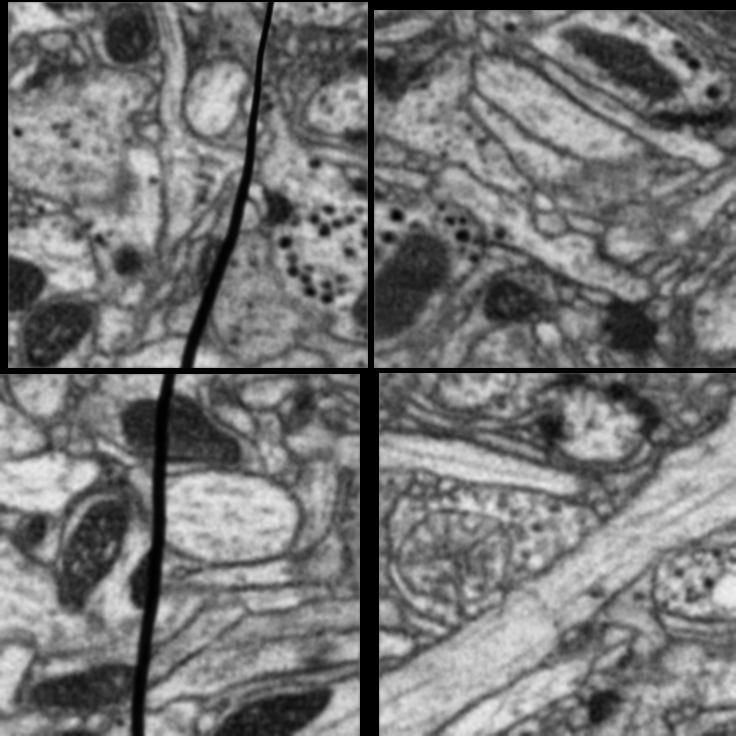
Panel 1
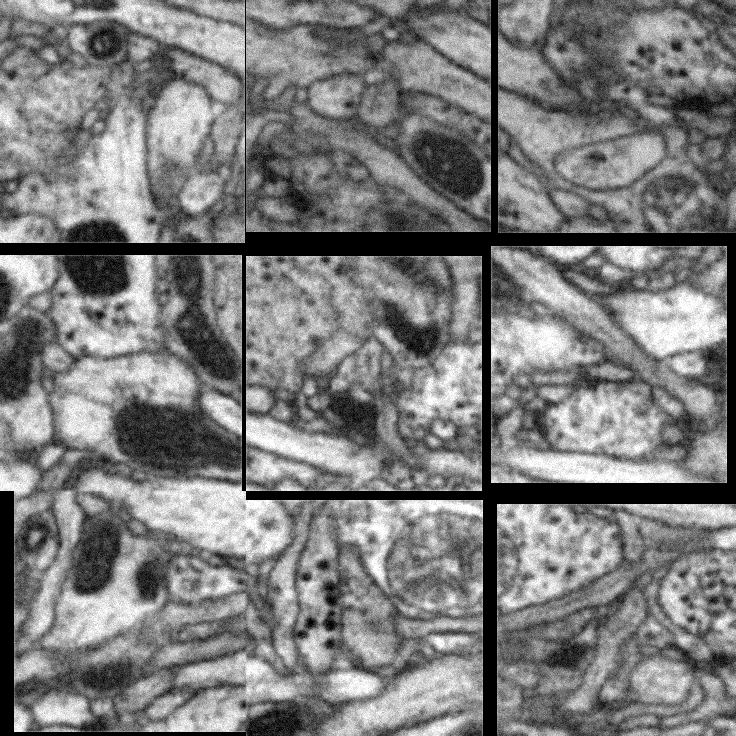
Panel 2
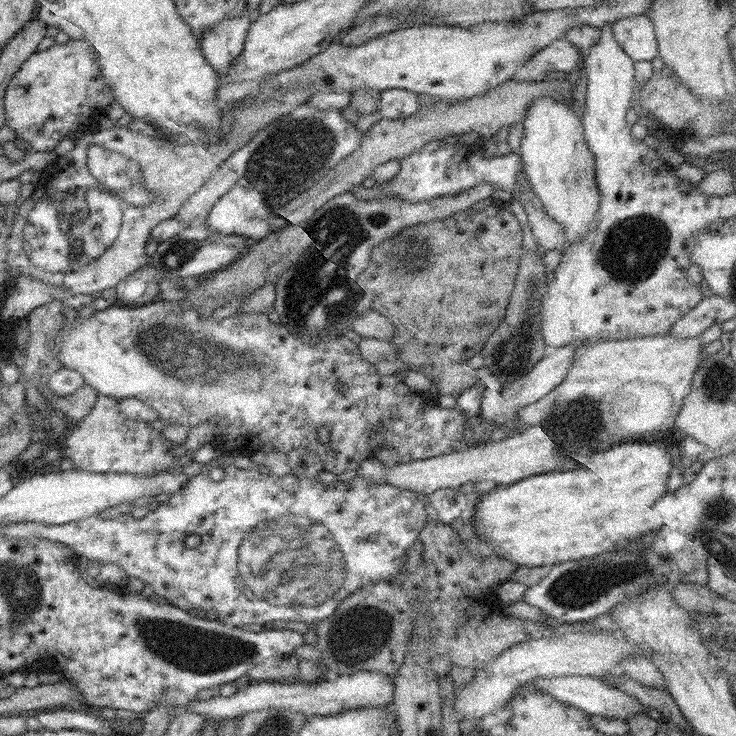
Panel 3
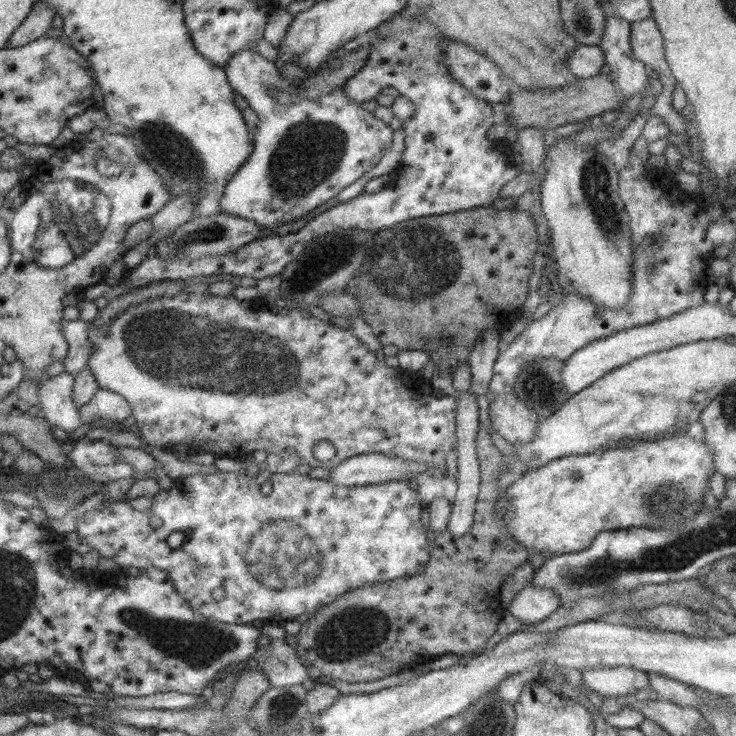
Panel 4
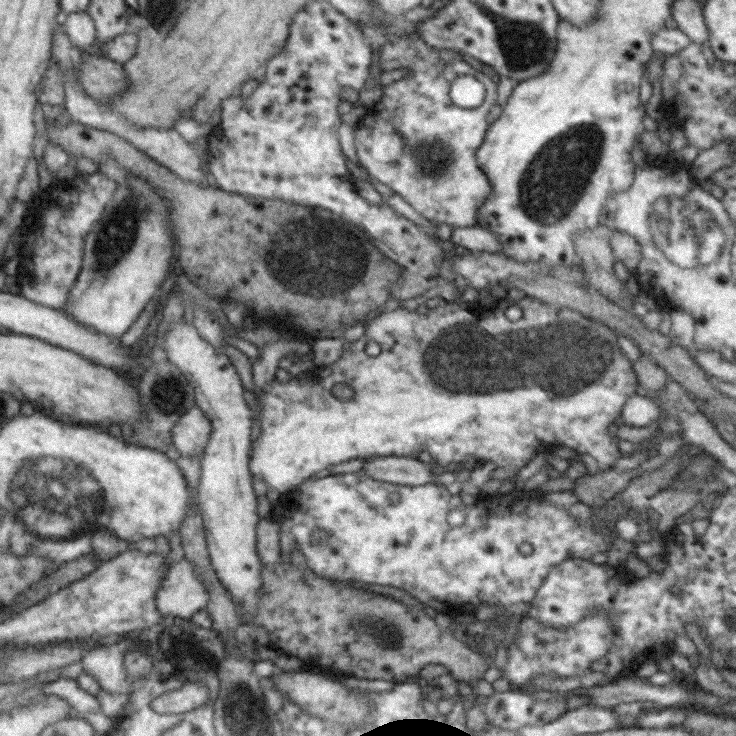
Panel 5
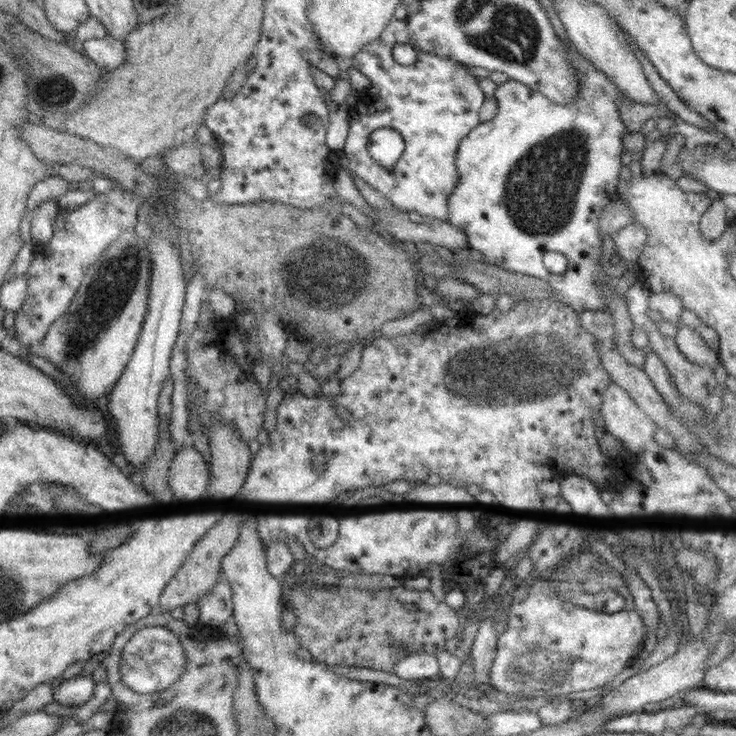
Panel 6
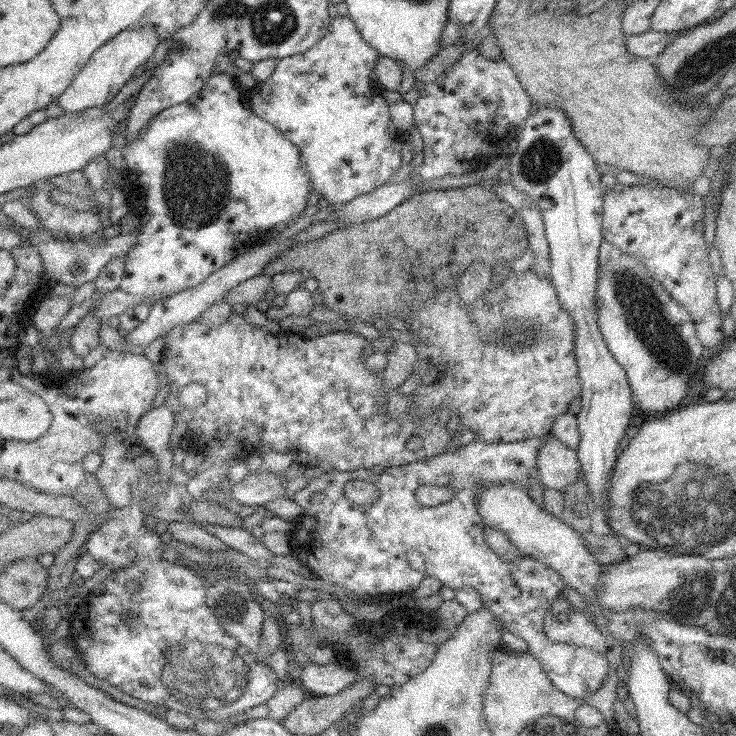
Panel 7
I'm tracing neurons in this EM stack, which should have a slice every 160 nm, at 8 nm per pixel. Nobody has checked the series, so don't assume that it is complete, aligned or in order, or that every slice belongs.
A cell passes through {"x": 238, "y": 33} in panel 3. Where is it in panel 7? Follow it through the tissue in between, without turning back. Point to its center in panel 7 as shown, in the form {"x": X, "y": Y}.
{"x": 320, "y": 98}

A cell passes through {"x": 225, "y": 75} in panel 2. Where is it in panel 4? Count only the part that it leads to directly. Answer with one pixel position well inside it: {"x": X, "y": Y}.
{"x": 586, "y": 61}

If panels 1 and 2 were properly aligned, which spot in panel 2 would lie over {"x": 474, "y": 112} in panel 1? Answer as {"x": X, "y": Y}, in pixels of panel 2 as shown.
{"x": 476, "y": 89}

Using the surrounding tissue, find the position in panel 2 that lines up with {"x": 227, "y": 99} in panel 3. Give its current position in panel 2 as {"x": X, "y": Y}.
{"x": 506, "y": 93}

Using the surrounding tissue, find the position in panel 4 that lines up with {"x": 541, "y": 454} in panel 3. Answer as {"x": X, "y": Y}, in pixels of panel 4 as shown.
{"x": 532, "y": 447}

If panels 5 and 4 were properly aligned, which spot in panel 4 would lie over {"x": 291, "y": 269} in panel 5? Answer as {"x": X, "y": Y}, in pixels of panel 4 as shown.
{"x": 436, "y": 277}

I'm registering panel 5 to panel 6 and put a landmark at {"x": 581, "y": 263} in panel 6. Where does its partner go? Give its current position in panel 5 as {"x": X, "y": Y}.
{"x": 589, "y": 265}

